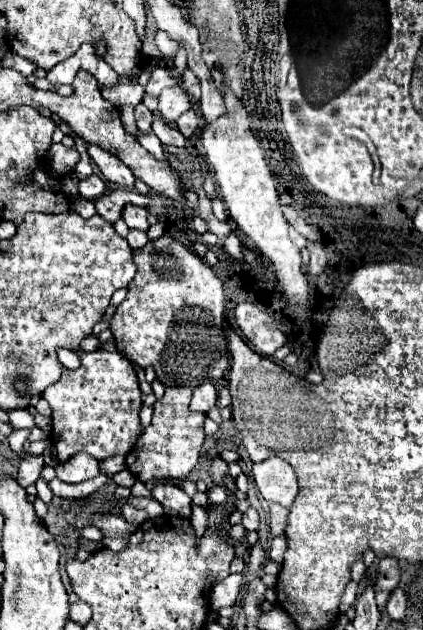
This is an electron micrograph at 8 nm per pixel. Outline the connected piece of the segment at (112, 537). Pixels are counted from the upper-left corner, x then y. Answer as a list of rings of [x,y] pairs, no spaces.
[[[95,514],[91,524],[97,526],[105,536],[105,546],[111,550],[121,550],[127,544],[127,538],[133,534],[133,526],[115,514]]]

